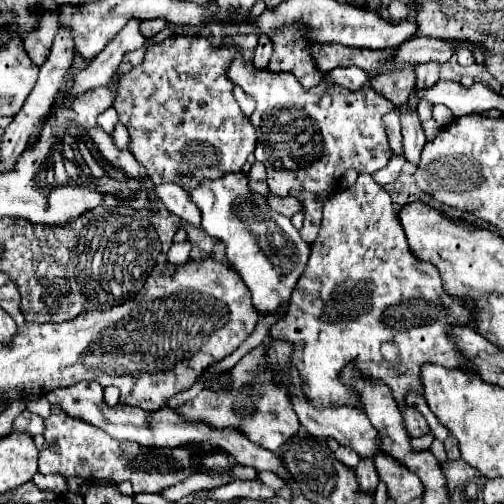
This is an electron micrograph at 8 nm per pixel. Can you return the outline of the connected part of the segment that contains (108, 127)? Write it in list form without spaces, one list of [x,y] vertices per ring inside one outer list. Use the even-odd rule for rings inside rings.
[[[110,107],[100,117],[98,117],[98,125],[106,131],[106,133],[111,133],[114,130],[116,124],[119,122],[118,114],[114,107]]]

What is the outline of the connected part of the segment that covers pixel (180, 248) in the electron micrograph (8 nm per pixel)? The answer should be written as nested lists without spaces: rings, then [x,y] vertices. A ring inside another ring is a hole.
[[[184,241],[184,243],[172,243],[172,247],[168,251],[168,261],[176,263],[176,265],[184,265],[184,263],[190,261],[188,253],[190,253],[190,243],[188,241]]]

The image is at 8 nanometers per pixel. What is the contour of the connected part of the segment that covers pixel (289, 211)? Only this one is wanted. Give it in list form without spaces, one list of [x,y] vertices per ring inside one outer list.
[[[268,193],[268,195],[266,195],[266,203],[268,203],[268,207],[272,207],[276,213],[282,213],[282,215],[286,215],[286,217],[292,217],[294,213],[302,211],[300,201],[298,201],[296,197],[278,197],[278,195]]]

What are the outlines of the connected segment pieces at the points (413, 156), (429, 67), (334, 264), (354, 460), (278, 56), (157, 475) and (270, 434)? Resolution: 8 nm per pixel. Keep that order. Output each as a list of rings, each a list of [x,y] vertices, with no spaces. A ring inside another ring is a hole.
[[[404,103],[402,107],[402,145],[404,145],[404,157],[418,165],[420,163],[420,155],[422,155],[422,149],[424,149],[424,143],[426,143],[426,137],[424,137],[424,131],[420,127],[420,119],[416,115],[416,111],[410,111],[408,109],[408,103]]]
[[[422,63],[416,65],[416,87],[432,87],[440,79],[442,63]]]
[[[360,173],[354,185],[336,191],[326,201],[322,227],[310,249],[310,259],[294,287],[288,315],[282,317],[274,327],[270,327],[272,335],[290,339],[296,345],[292,365],[304,377],[304,391],[312,401],[316,401],[316,407],[326,407],[330,403],[358,405],[356,393],[352,393],[350,387],[346,387],[338,379],[338,371],[348,361],[356,361],[356,367],[364,377],[382,379],[386,385],[390,385],[394,399],[404,413],[408,433],[412,437],[426,435],[430,429],[424,415],[412,407],[404,407],[404,397],[408,391],[422,393],[420,365],[426,361],[444,365],[448,369],[468,369],[468,363],[464,363],[454,343],[446,335],[446,329],[450,325],[470,325],[468,307],[462,301],[446,295],[438,269],[434,265],[420,263],[412,255],[406,243],[406,235],[392,209],[390,195],[368,173]],[[384,343],[392,343],[396,347],[392,359],[380,353],[380,347]]]
[[[338,447],[338,451],[336,451],[336,457],[344,463],[344,465],[348,465],[348,467],[356,467],[358,465],[358,461],[360,461],[360,455],[356,455],[356,451],[352,451],[352,447]]]
[[[284,27],[270,35],[274,43],[274,53],[270,57],[270,71],[288,71],[292,73],[302,87],[314,87],[322,81],[324,73],[316,69],[308,47],[310,41],[300,33],[300,27]]]
[[[52,405],[50,417],[44,421],[46,445],[40,451],[40,473],[62,473],[64,477],[80,475],[88,481],[114,479],[118,483],[132,481],[134,493],[160,493],[162,487],[174,485],[194,473],[192,461],[198,457],[200,445],[196,447],[178,447],[178,449],[150,449],[136,443],[122,443],[112,439],[106,431],[92,427],[76,417],[70,417],[64,409]]]
[[[264,343],[248,351],[232,369],[228,369],[228,375],[232,375],[232,391],[228,391],[228,395],[202,391],[194,401],[184,403],[176,411],[186,419],[202,421],[216,429],[232,427],[268,451],[280,449],[288,441],[288,417],[296,417],[296,413],[292,411],[292,403],[288,403],[288,395],[272,383],[272,365],[268,363]]]

